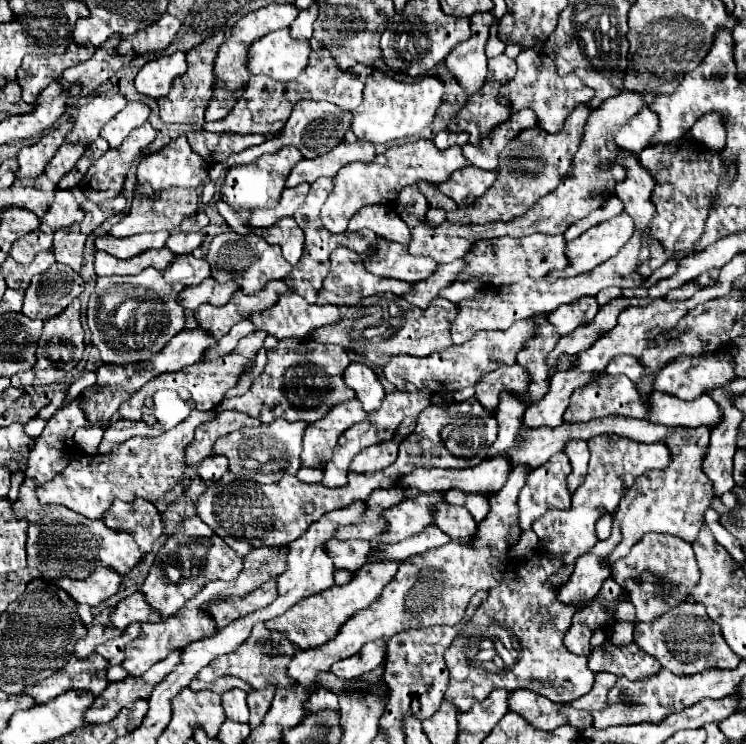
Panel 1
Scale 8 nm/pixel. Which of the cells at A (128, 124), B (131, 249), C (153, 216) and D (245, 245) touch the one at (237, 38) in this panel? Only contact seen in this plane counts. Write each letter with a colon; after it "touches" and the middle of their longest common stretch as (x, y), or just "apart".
A: apart
B: apart
C: apart
D: apart

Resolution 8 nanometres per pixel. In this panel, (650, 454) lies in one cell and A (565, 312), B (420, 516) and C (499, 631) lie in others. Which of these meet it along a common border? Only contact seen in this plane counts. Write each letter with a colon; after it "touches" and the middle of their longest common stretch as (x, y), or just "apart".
A: apart
B: apart
C: touches (557, 570)

